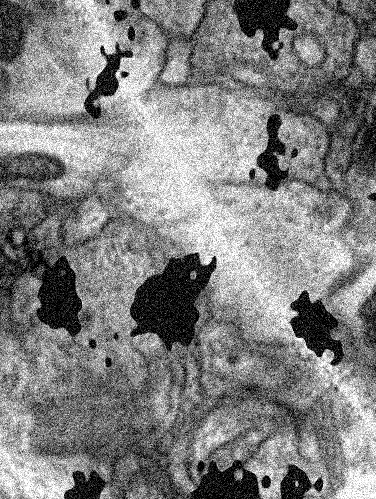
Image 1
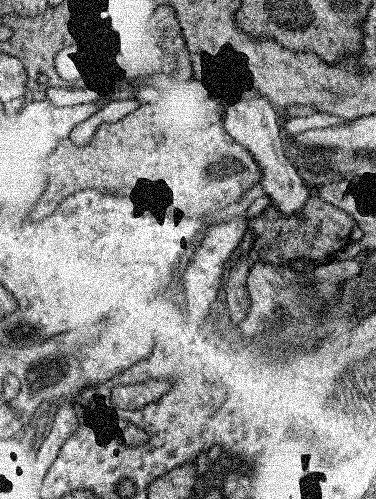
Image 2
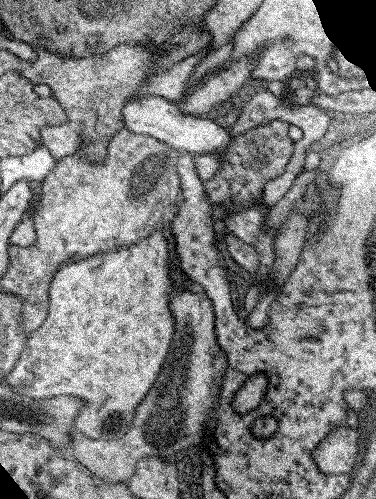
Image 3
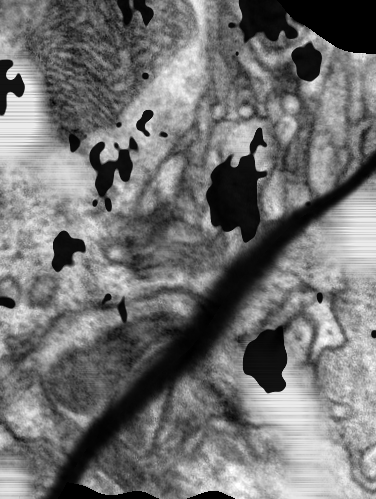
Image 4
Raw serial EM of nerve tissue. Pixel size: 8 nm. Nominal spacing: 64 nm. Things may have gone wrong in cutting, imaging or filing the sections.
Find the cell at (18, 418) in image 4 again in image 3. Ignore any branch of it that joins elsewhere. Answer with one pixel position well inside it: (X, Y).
(154, 480)

